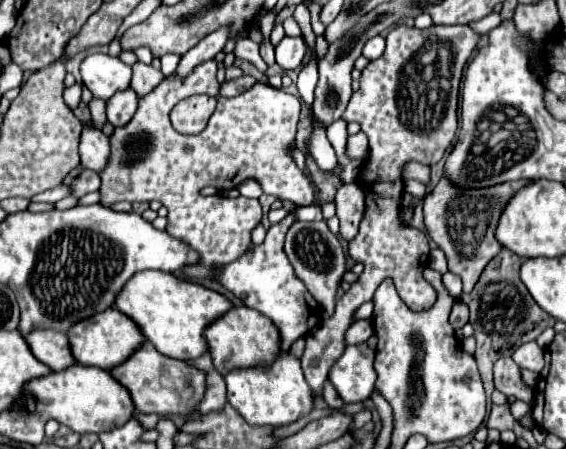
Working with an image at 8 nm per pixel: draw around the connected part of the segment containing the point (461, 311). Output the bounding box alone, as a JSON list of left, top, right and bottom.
[449,302,468,330]

